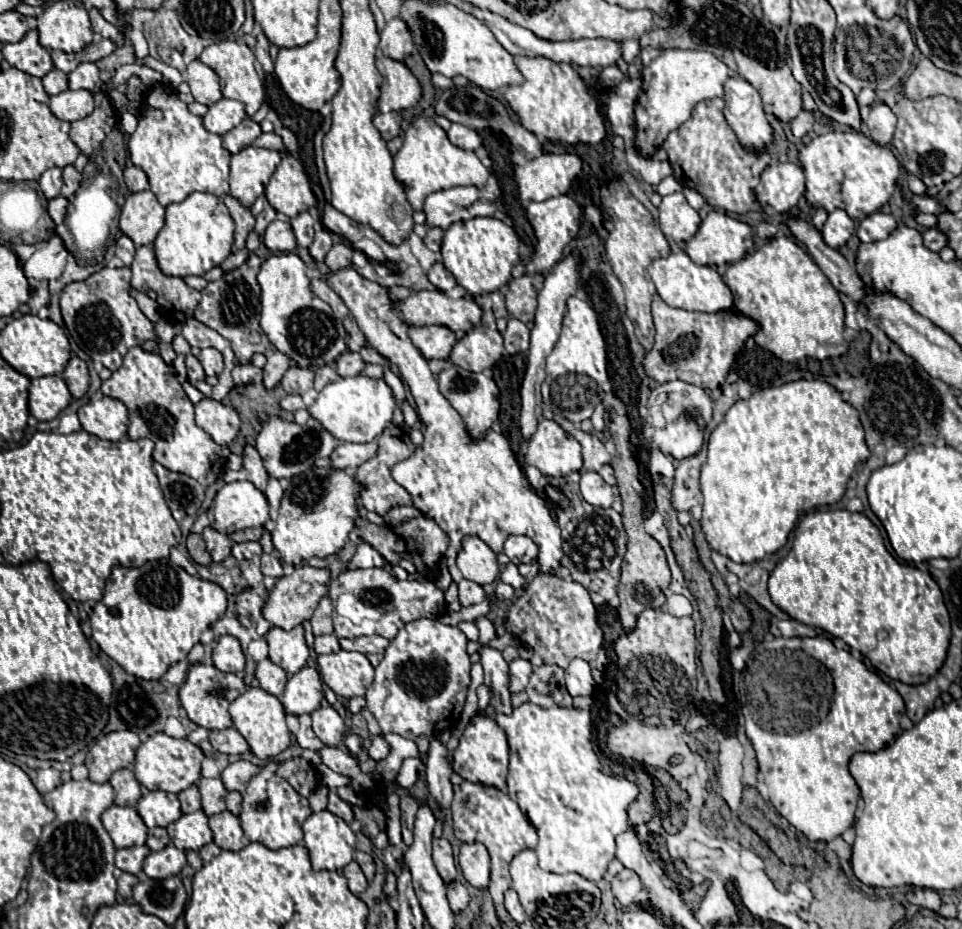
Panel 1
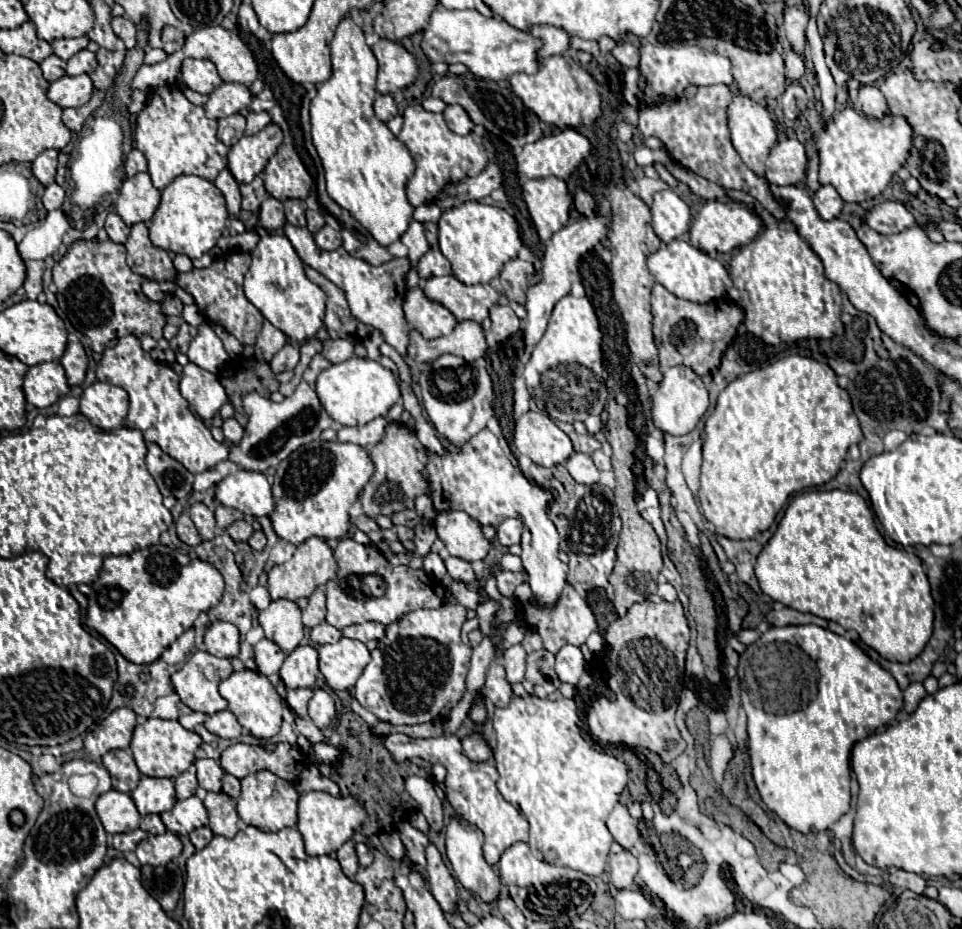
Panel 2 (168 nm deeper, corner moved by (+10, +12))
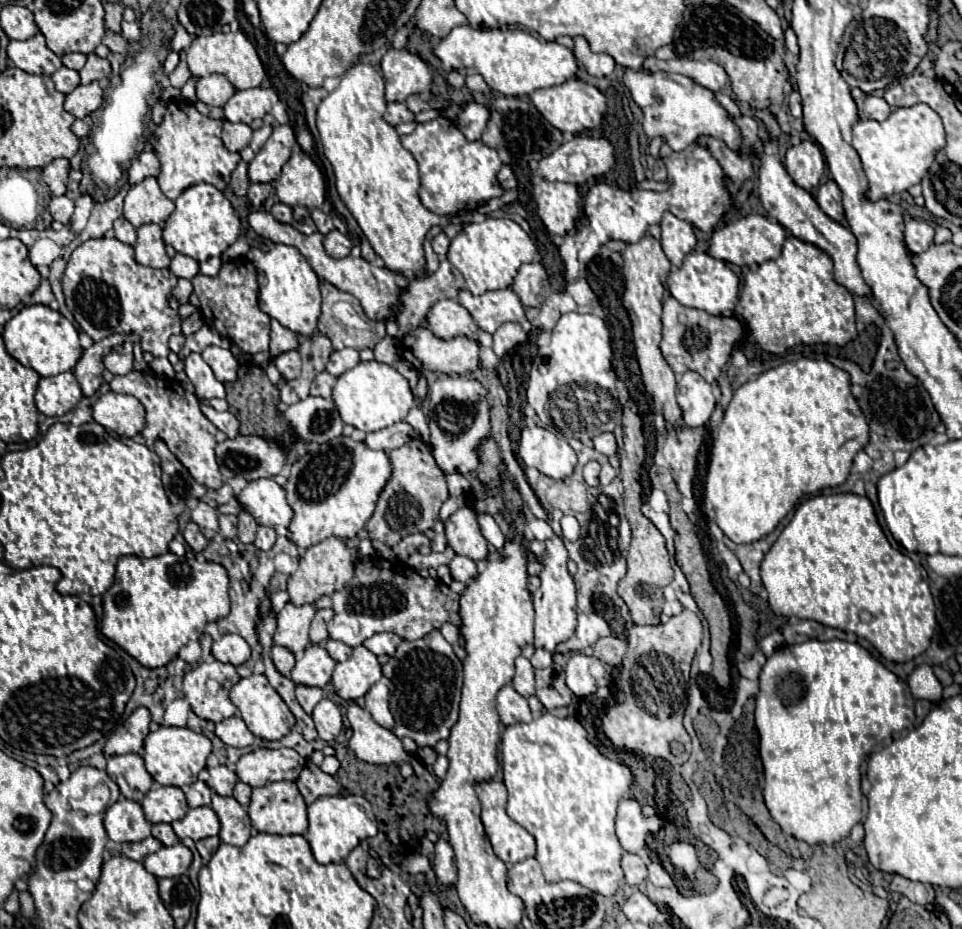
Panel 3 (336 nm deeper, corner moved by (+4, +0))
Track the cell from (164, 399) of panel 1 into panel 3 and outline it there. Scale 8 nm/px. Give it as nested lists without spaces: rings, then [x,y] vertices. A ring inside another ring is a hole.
[[[132,370],[124,376],[114,376],[110,382],[110,388],[116,394],[130,394],[138,398],[138,402],[146,410],[146,424],[142,428],[142,436],[146,440],[146,446],[152,448],[156,440],[164,440],[168,450],[182,462],[182,466],[190,472],[190,476],[206,486],[206,488],[220,488],[224,484],[222,474],[218,470],[214,446],[216,446],[216,432],[218,428],[202,414],[200,402],[192,392],[186,392],[180,382],[170,382],[170,380],[160,380],[154,378],[148,372],[142,370]]]

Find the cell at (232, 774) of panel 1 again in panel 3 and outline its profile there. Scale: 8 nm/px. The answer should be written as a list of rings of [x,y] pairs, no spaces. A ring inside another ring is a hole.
[[[260,748],[244,754],[236,762],[234,772],[240,782],[258,788],[264,786],[266,782],[280,782],[280,780],[294,782],[304,766],[306,758],[302,758],[292,748],[280,748],[280,750]]]

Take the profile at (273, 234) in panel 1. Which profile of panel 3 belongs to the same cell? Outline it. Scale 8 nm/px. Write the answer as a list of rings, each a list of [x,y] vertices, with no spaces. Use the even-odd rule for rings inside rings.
[[[276,202],[272,206],[272,212],[270,212],[278,222],[284,222],[284,224],[292,224],[292,208],[286,206],[286,204],[280,204]]]

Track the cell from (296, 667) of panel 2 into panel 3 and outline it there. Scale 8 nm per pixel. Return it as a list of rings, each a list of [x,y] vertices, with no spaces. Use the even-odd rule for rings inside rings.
[[[314,644],[298,656],[290,678],[296,686],[324,688],[330,682],[334,666],[336,662],[330,658],[330,654],[322,646]]]

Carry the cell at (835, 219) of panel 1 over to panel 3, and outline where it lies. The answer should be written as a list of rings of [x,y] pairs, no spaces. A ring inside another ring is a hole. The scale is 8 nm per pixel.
[[[834,180],[822,184],[818,188],[818,196],[816,196],[818,206],[822,208],[822,212],[826,216],[830,216],[834,222],[840,222],[844,218],[844,208],[842,208],[842,190],[838,188],[838,184]]]

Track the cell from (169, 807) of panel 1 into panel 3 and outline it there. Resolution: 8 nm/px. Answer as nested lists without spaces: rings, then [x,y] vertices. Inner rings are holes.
[[[158,786],[152,788],[144,800],[142,800],[142,810],[148,822],[158,824],[158,822],[174,822],[182,820],[186,812],[190,810],[184,798],[184,792],[176,786]]]

